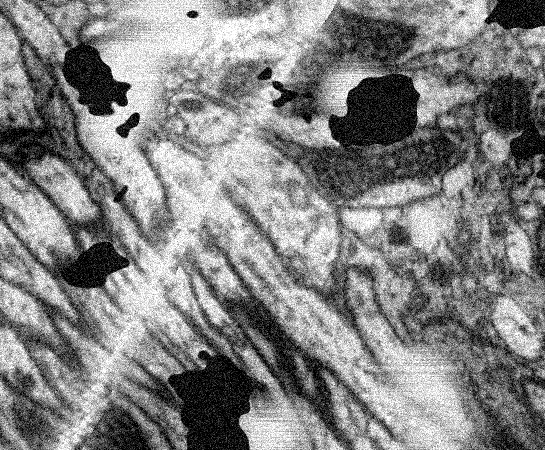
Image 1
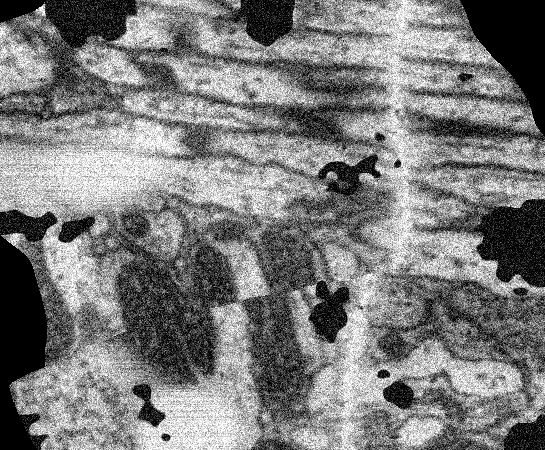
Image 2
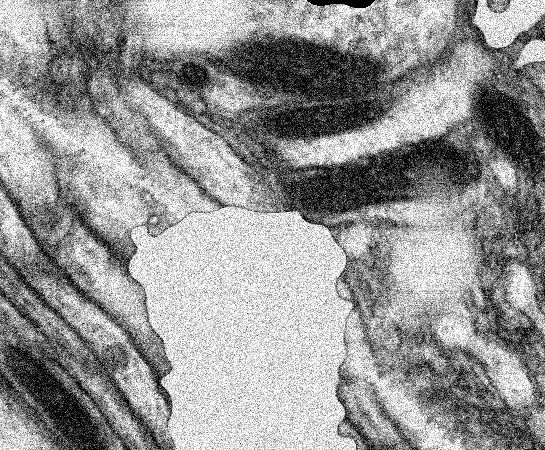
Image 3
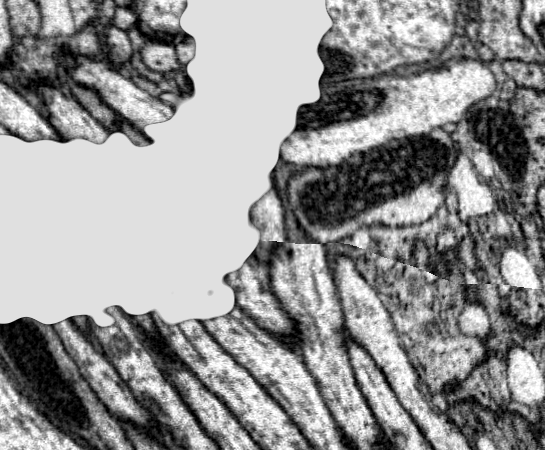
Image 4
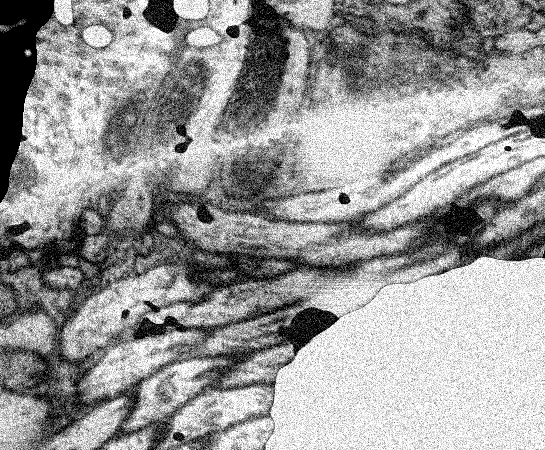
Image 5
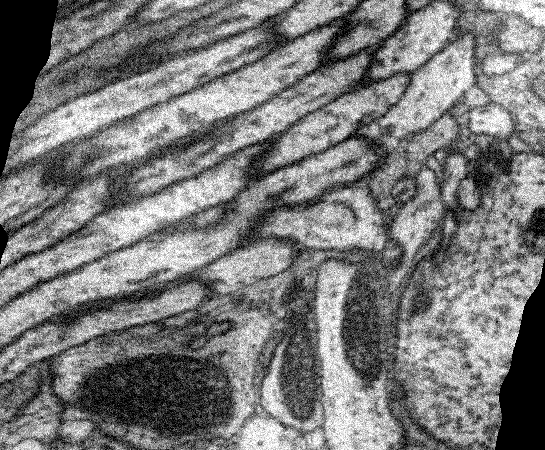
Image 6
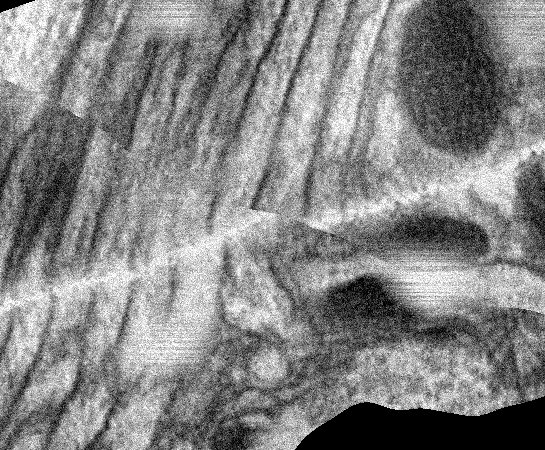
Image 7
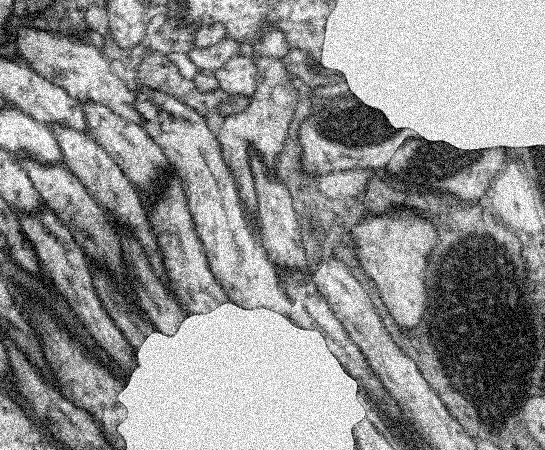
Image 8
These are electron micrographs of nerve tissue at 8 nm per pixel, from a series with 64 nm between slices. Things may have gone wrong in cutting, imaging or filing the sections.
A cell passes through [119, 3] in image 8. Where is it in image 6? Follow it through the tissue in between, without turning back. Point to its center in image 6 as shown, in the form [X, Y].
[494, 120]

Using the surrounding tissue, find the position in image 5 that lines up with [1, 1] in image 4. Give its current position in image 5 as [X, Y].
[10, 394]

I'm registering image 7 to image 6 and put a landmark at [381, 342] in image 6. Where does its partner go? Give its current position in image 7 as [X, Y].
[382, 318]

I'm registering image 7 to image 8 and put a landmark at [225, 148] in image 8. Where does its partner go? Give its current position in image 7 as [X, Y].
[226, 304]

